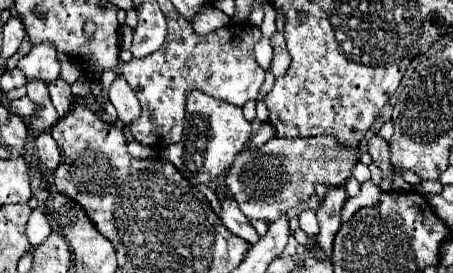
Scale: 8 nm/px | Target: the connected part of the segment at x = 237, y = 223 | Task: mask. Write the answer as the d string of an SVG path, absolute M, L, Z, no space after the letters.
M216 191L216 197L218 197L218 203L220 203L220 219L222 219L222 223L226 225L226 229L232 233L232 235L236 235L236 237L240 237L240 239L244 239L244 241L248 241L248 243L256 243L258 241L258 233L256 233L256 229L250 225L250 221L248 221L248 217L238 209L238 205L236 205L236 201L230 197L230 195L226 195L226 193L218 193Z

